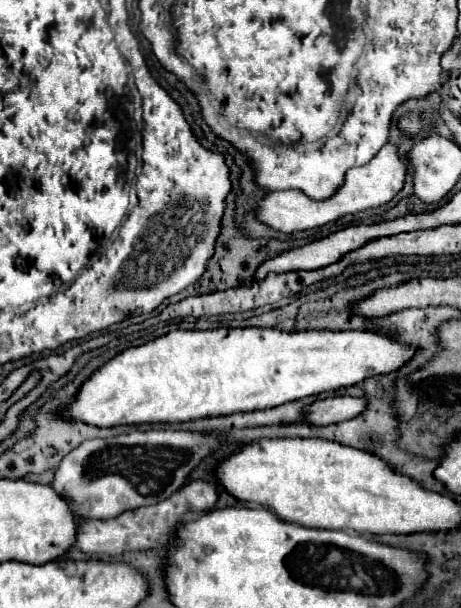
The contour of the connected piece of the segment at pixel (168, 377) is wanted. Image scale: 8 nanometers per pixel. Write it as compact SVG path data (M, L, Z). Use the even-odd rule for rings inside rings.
M238 327L172 331L102 365L62 413L96 427L182 423L284 405L402 369L416 349L374 331L280 331Z

